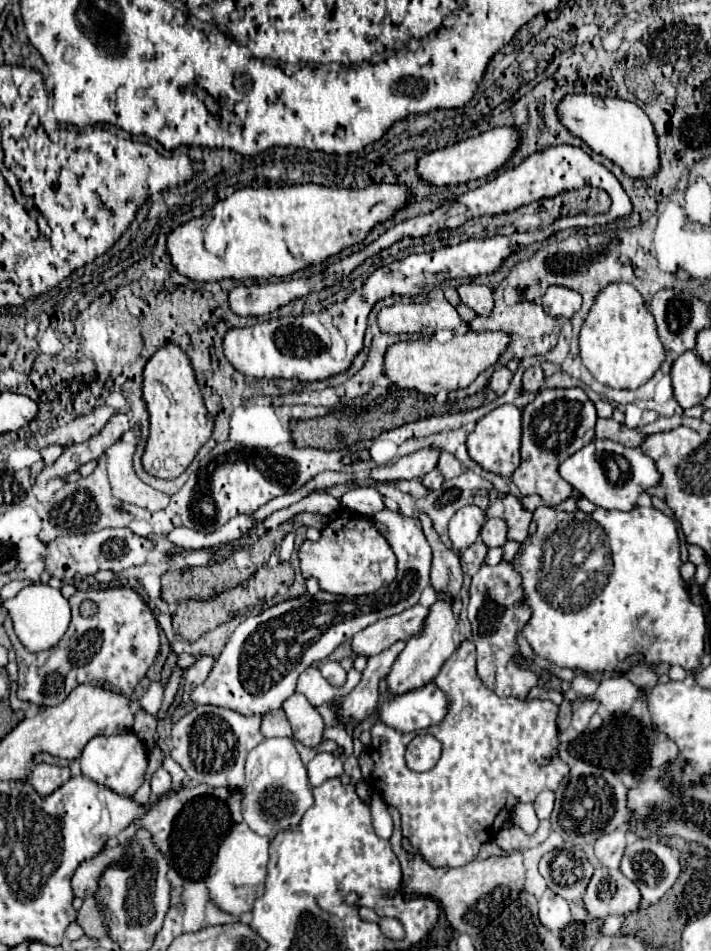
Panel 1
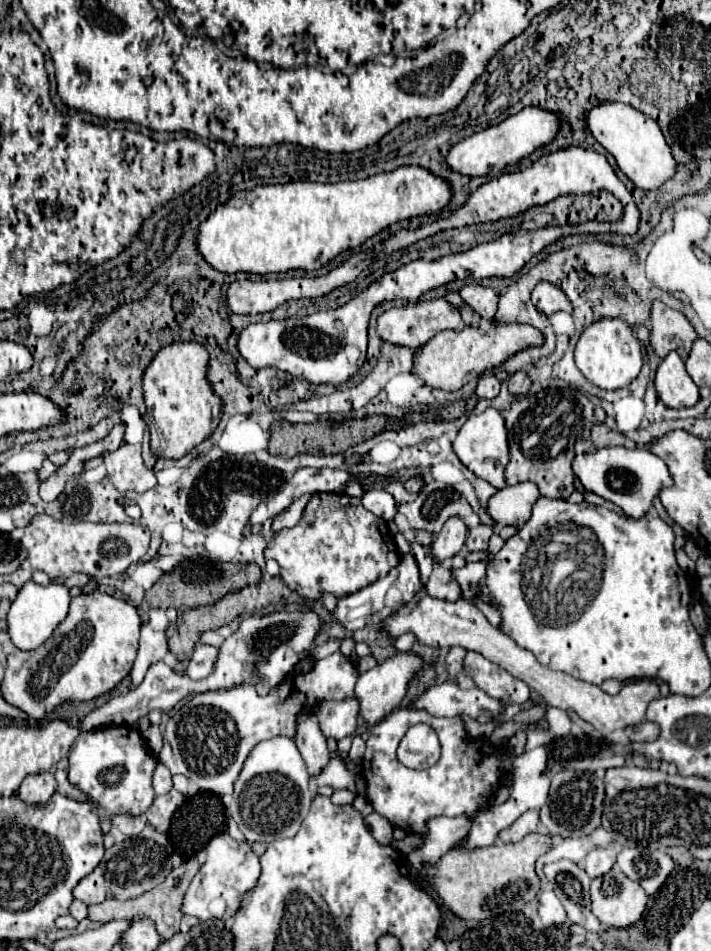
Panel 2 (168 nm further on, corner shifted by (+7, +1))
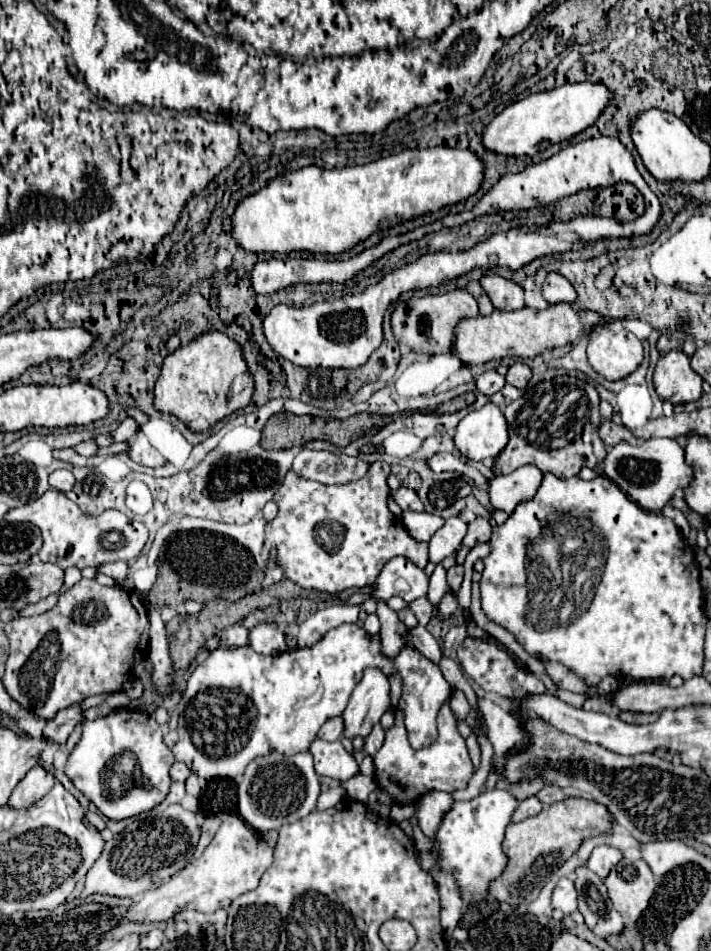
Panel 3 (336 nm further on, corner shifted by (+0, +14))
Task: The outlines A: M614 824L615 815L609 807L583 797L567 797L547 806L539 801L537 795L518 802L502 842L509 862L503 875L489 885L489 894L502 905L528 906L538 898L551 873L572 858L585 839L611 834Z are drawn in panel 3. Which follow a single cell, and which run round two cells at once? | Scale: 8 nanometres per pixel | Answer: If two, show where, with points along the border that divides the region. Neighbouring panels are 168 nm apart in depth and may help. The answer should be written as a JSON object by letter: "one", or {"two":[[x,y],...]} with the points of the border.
{"A":{"two":[[545,806],[533,815],[512,822]]}}

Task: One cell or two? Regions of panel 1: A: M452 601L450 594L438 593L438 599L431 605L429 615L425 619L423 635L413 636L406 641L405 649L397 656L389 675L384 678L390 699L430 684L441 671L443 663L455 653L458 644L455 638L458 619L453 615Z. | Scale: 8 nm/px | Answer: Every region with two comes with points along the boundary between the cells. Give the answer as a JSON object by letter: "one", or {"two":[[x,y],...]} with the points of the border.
{"A":"one"}

